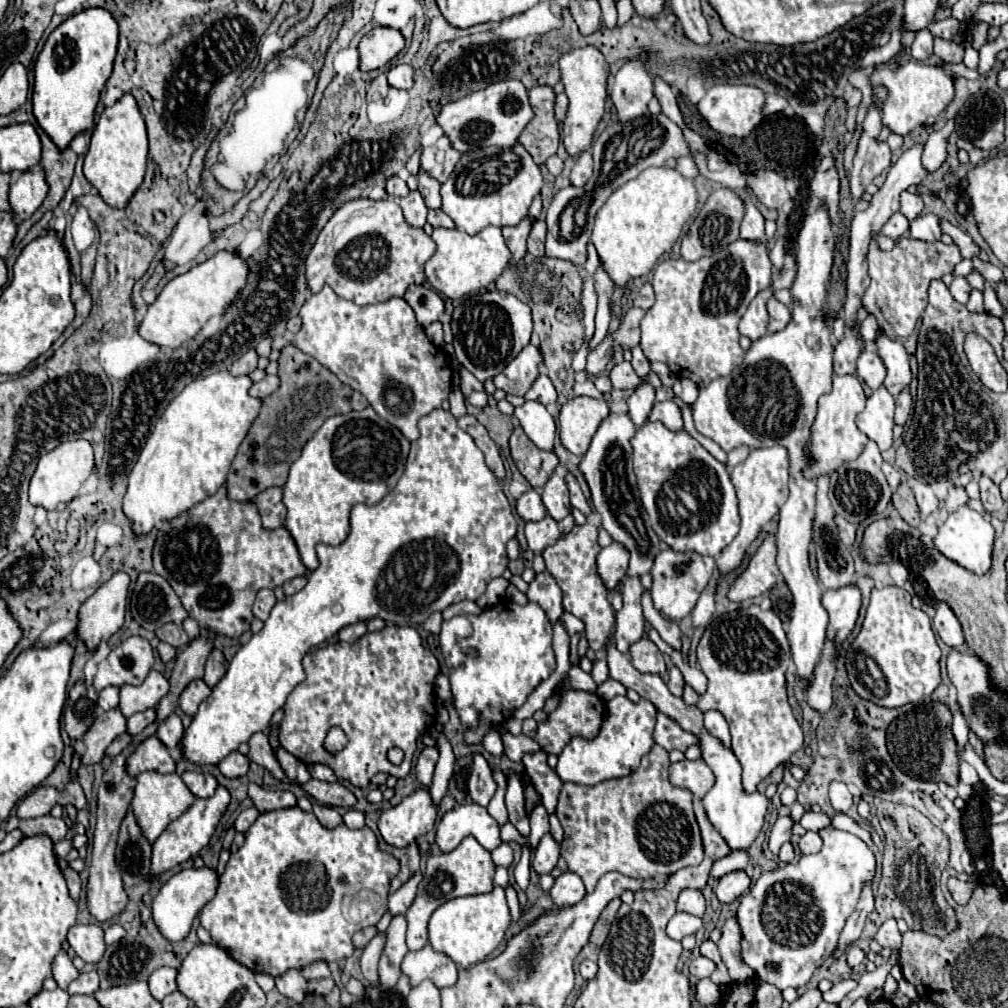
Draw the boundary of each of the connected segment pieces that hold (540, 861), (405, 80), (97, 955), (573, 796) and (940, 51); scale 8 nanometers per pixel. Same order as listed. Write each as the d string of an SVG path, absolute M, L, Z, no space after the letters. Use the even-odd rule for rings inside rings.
M545 834L533 852L531 866L541 876L541 874L549 874L557 866L557 860L559 860L559 844L551 838L551 834Z
M397 64L389 70L389 84L393 88L409 90L413 86L413 66L409 64Z
M97 924L87 926L73 926L67 932L67 942L75 950L79 958L85 962L99 962L105 952L105 940L103 940L103 928Z
M653 746L651 752L643 756L639 770L625 778L605 780L593 788L563 784L557 804L557 818L565 830L561 856L565 858L567 868L583 880L587 892L593 892L597 880L611 870L631 878L655 878L671 876L679 868L697 866L703 860L703 840L691 806L693 796L689 790L673 786L667 778L667 770L669 754L661 746Z
M935 38L935 56L945 60L945 62L959 64L959 62L963 62L963 48L959 44L955 44L955 42Z

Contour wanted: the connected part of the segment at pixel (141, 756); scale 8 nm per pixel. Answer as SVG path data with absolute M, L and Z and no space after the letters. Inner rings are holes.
M153 734L145 742L141 742L137 750L129 756L127 770L133 776L139 776L141 772L147 770L157 770L167 774L167 772L175 772L175 760L171 758L165 744L161 744L161 740Z

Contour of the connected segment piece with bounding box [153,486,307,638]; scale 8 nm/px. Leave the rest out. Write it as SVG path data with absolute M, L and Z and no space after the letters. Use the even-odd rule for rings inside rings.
M221 486L217 494L205 498L201 504L195 504L189 508L189 512L159 524L157 540L153 546L153 572L171 584L185 610L189 612L189 618L197 620L201 628L207 628L215 636L239 638L249 630L253 620L251 606L255 594L261 588L283 586L283 582L295 576L303 576L307 568L303 566L297 544L285 526L275 530L263 528L255 502L229 500L227 488Z

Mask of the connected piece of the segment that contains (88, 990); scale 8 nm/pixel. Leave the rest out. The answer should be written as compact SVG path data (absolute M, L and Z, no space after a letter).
M95 970L91 972L81 972L77 980L73 980L67 988L67 992L73 994L93 994L99 990L99 976Z

